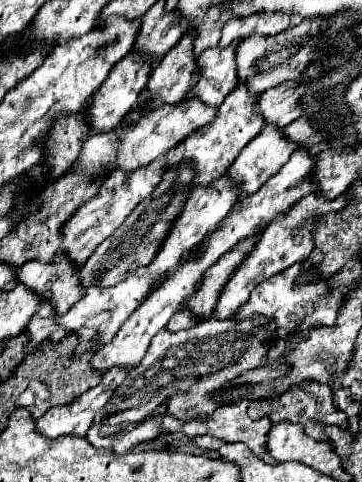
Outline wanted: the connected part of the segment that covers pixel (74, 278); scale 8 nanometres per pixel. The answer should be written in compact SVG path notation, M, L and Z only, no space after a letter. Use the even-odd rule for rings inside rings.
M57 252L53 262L47 264L39 260L27 260L19 268L17 276L21 284L33 288L33 292L37 292L41 298L53 298L59 314L65 314L85 294L81 268L77 264L71 264L61 252Z

